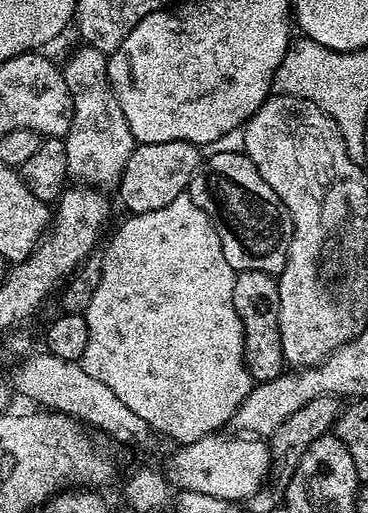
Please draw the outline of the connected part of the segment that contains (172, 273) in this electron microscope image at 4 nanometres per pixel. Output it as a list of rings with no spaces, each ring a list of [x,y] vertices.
[[[188,193],[180,194],[163,208],[155,208],[155,212],[143,212],[126,219],[114,232],[109,247],[103,250],[95,296],[91,296],[91,304],[84,313],[87,320],[87,352],[83,352],[81,367],[90,376],[95,376],[95,380],[107,384],[107,388],[111,388],[111,392],[115,392],[115,396],[119,396],[119,400],[123,400],[123,404],[127,404],[127,408],[135,412],[135,416],[147,420],[149,427],[158,435],[166,434],[167,437],[174,438],[174,443],[177,444],[198,441],[201,437],[218,433],[224,422],[225,425],[230,423],[233,413],[239,408],[239,404],[243,404],[243,400],[247,400],[255,385],[249,369],[245,367],[243,324],[239,320],[239,312],[235,312],[233,297],[237,274],[231,264],[227,264],[227,256],[223,256],[223,244],[219,244],[219,232],[215,232],[215,224],[211,224],[207,212],[203,212],[203,208],[199,208],[199,204],[195,204]]]

